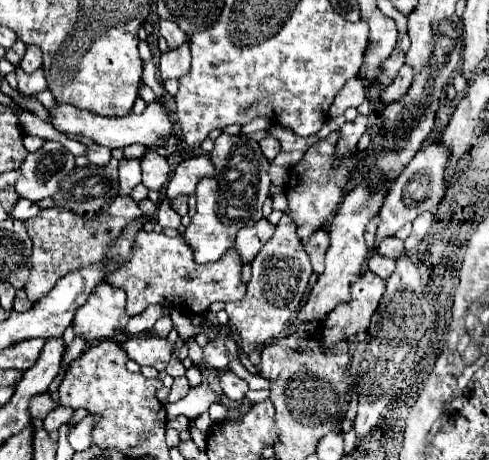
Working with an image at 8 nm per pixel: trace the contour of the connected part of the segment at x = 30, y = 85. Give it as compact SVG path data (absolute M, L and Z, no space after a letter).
M16 68L16 78L18 78L18 88L24 94L36 94L46 88L46 78L44 78L42 70L26 74L22 68Z

